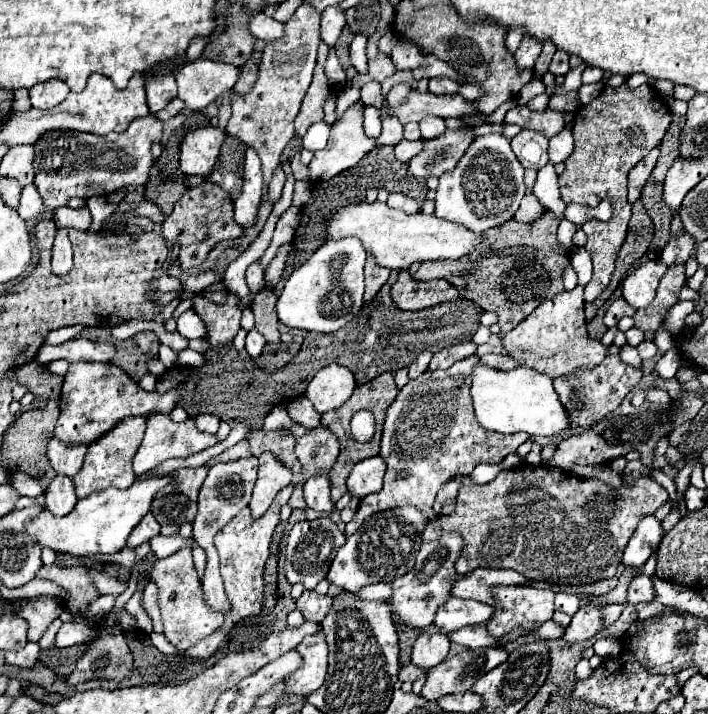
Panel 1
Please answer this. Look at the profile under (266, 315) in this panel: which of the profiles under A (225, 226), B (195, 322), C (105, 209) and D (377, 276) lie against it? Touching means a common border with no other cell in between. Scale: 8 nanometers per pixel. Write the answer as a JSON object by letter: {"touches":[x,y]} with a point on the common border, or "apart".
{"A":"apart","B":"apart","C":"apart","D":"apart"}

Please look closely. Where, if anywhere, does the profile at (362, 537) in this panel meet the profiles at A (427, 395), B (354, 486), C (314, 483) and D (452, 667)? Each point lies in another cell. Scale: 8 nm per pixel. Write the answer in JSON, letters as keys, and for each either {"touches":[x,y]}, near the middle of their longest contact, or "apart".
{"A":{"touches":[392,509]},"B":"apart","C":"apart","D":"apart"}

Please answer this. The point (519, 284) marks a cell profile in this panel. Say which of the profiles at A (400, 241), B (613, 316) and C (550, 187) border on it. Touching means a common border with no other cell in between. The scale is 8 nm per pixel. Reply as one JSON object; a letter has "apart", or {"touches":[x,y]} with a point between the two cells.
{"A":{"touches":[459,257]},"B":"apart","C":{"touches":[553,213]}}

